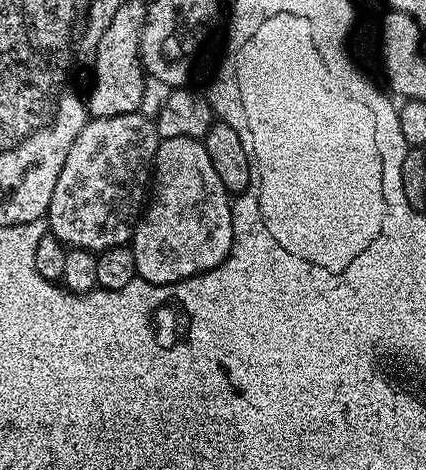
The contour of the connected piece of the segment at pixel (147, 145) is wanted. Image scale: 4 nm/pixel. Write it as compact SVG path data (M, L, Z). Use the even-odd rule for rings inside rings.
M145 112L112 115L110 118L95 117L87 120L86 126L76 135L64 167L56 179L48 210L48 229L61 245L72 249L86 249L95 255L106 249L129 246L138 218L144 212L144 202L148 197L148 186L152 181L152 170L159 136L155 122L145 117Z

